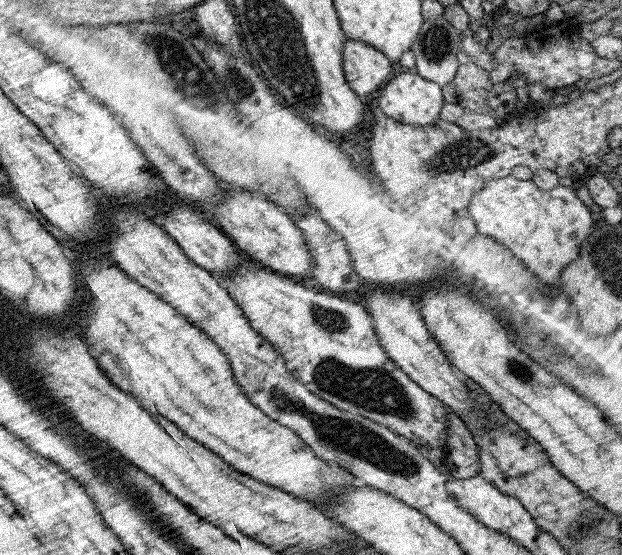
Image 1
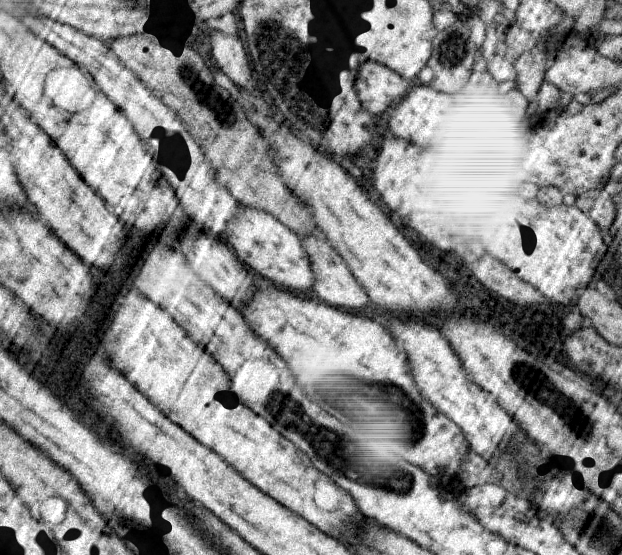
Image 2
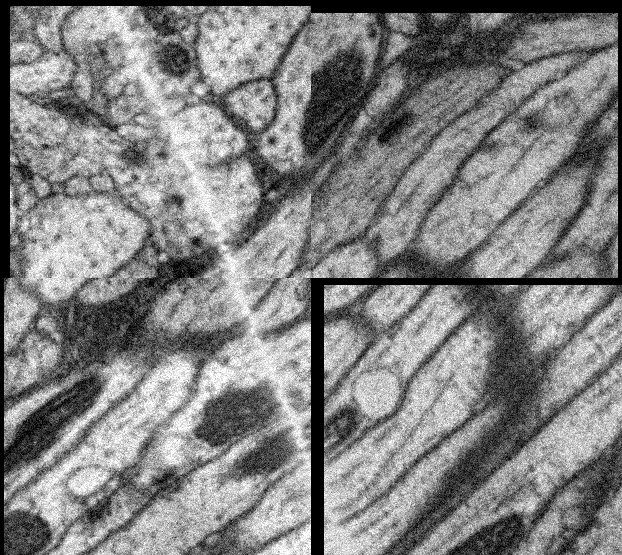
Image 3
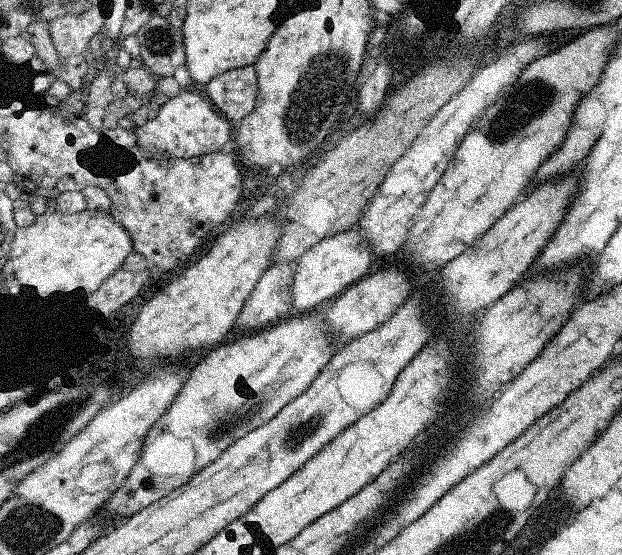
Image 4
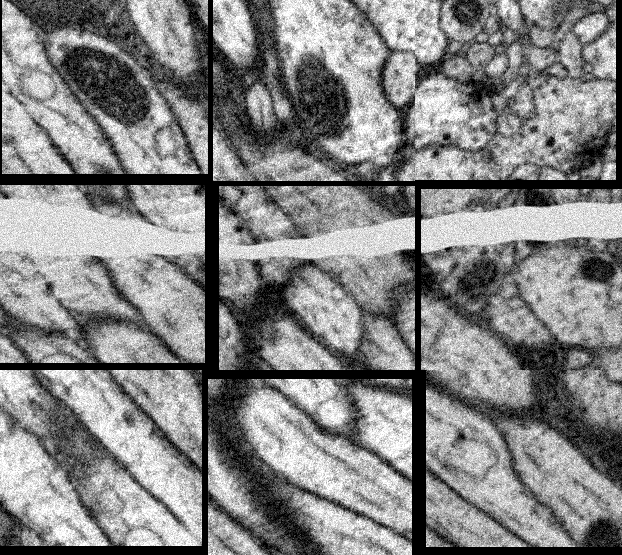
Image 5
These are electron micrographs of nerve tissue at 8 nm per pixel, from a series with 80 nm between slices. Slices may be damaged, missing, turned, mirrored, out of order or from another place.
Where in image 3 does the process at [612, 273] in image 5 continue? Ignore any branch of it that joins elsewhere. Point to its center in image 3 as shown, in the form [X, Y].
[65, 243]

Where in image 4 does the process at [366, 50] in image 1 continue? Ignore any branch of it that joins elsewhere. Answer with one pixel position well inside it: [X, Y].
[233, 94]

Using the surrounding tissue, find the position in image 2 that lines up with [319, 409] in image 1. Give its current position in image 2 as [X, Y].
[319, 422]

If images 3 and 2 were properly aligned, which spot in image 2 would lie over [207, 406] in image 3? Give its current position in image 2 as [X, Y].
[414, 404]

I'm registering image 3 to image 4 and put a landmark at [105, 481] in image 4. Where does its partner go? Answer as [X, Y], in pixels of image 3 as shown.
[100, 483]

